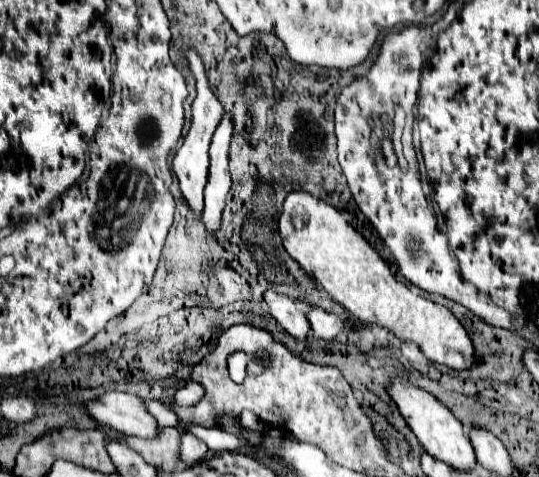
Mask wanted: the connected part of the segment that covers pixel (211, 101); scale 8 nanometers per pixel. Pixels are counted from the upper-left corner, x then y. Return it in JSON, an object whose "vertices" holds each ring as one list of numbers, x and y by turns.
{"vertices":[[188,51,186,53,188,61,190,61,190,69,196,77,196,89,198,89,198,95,194,99,194,105,192,105,192,127,184,139,184,145,178,149,178,153,174,155,174,173,178,177,178,183,180,183,180,193,186,201,186,205,192,209,192,213,198,217,202,215,202,209,204,209,204,185,206,185,206,179,208,179,208,167,210,167,210,159,208,159,208,147,210,147,210,141,212,141,212,135,222,119,222,105,218,101,218,97,210,91,208,87,208,79,206,79,206,71,204,71,204,65,200,61,200,57,196,55,196,51]]}

